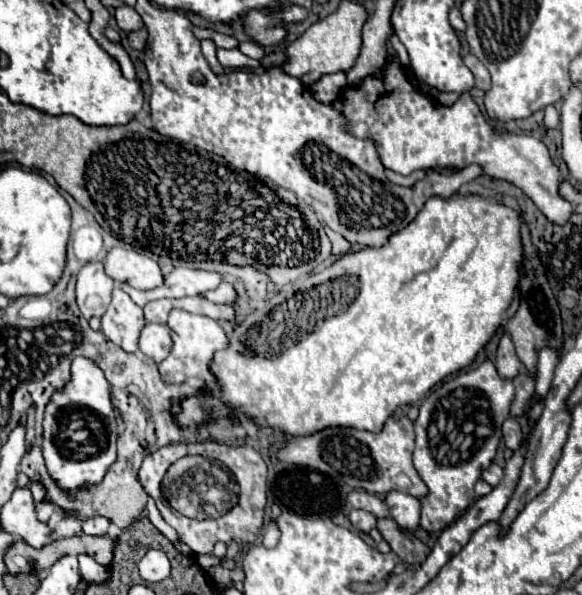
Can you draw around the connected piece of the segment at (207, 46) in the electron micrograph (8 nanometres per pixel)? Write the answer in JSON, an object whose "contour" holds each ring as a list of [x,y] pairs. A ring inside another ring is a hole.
{"contour":[[[203,39],[203,41],[201,41],[201,49],[203,49],[203,55],[205,55],[205,59],[207,59],[209,67],[211,67],[217,75],[223,75],[223,73],[225,73],[225,69],[221,67],[221,63],[219,63],[219,61],[217,61],[217,57],[215,57],[215,51],[217,51],[215,43],[213,43],[211,39]]]}

